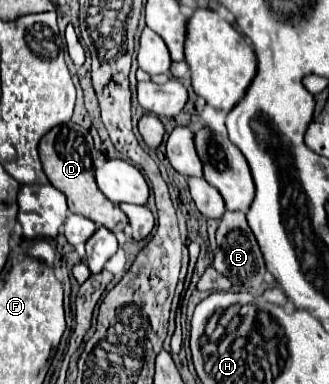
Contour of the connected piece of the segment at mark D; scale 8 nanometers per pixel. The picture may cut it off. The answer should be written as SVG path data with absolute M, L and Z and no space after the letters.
M76 123L58 125L40 139L38 153L40 153L40 161L42 161L46 177L58 191L66 195L68 207L72 213L84 215L92 219L94 223L108 227L112 233L124 231L124 227L128 225L128 217L120 211L120 207L108 201L102 191L98 191L98 185L94 181L94 165L92 165L94 143L92 143L92 135L88 133L88 129Z

